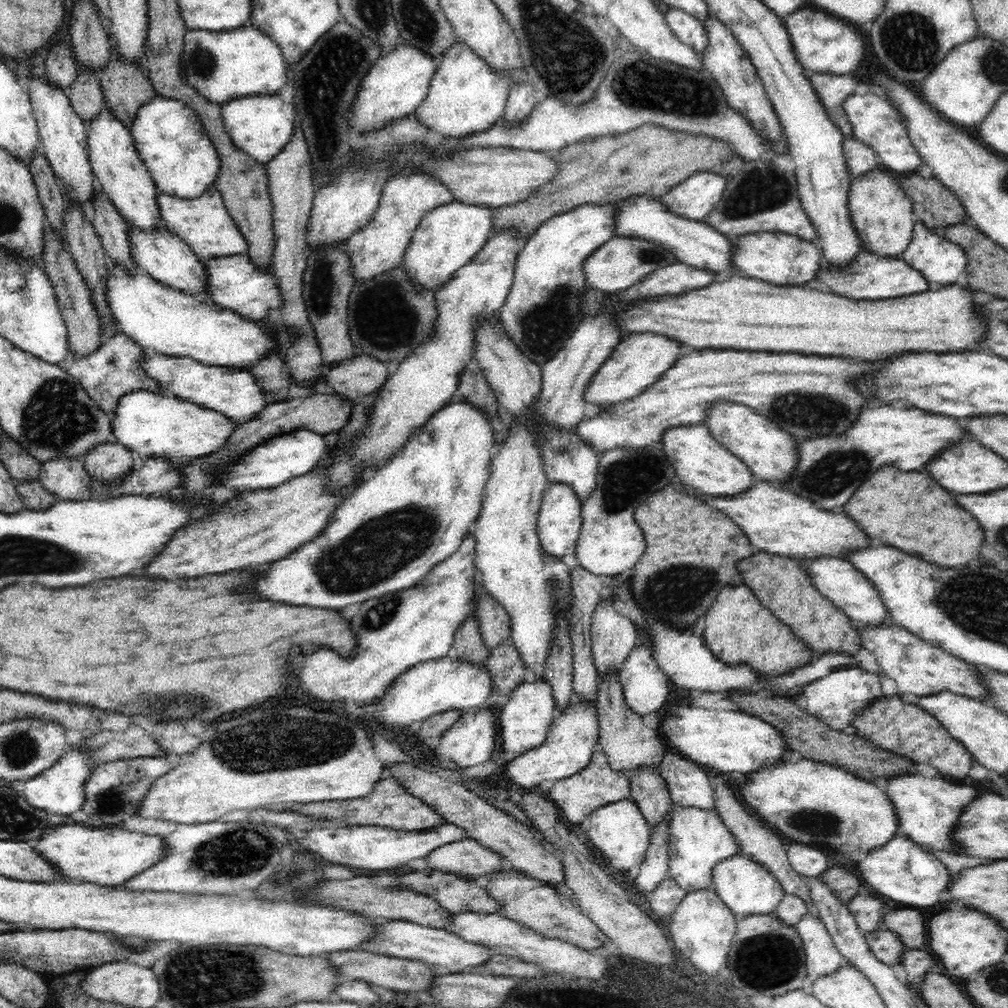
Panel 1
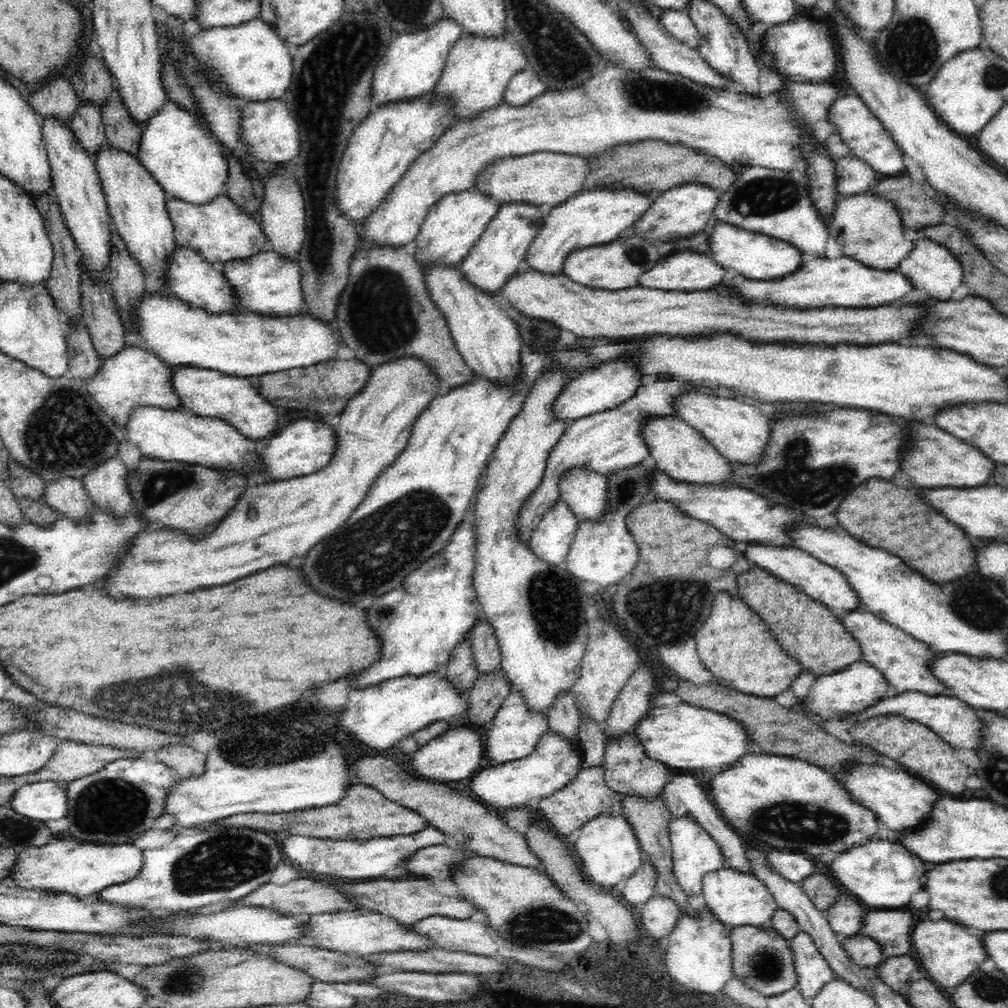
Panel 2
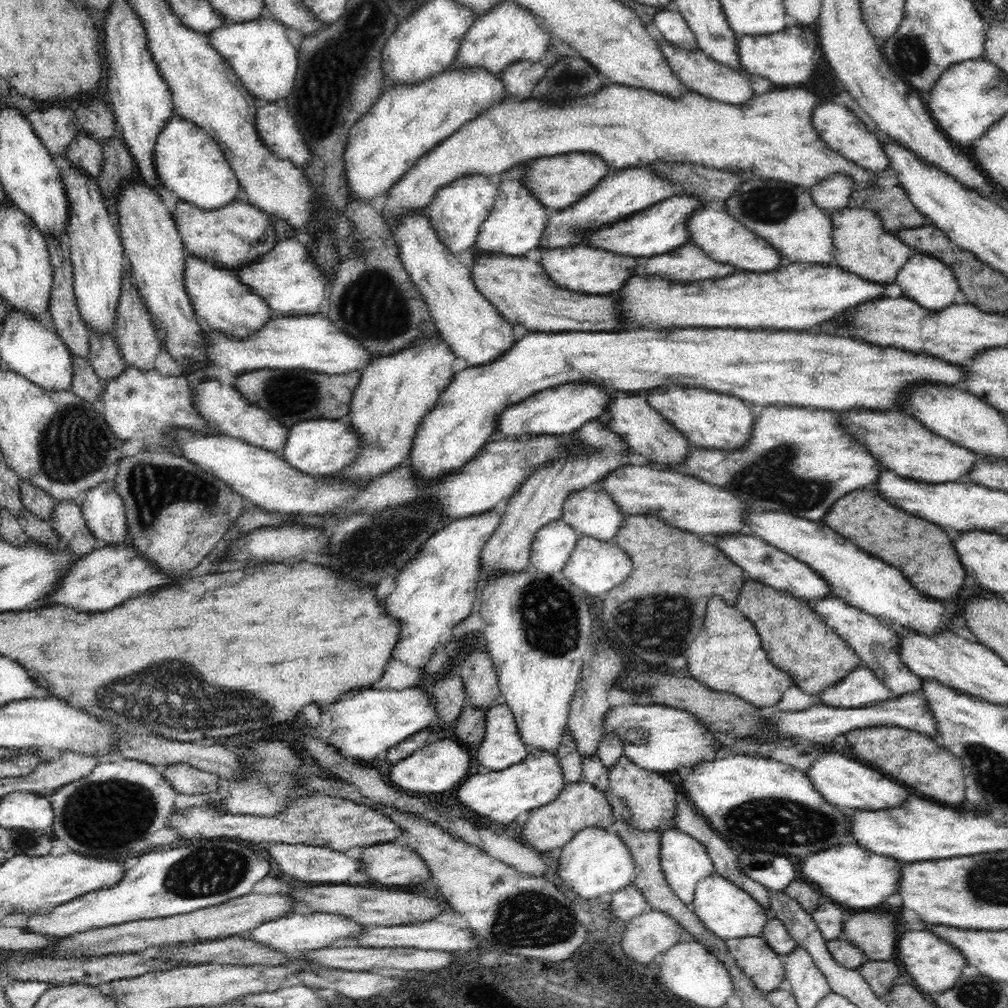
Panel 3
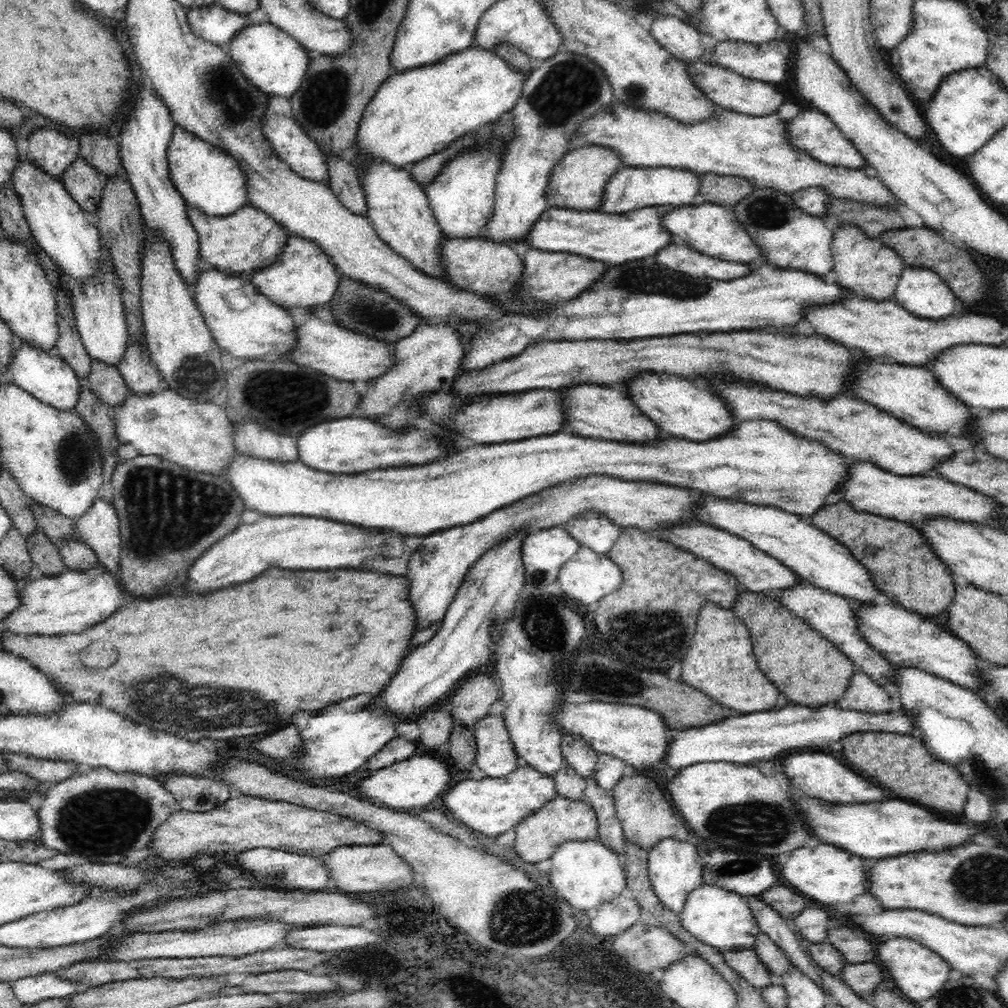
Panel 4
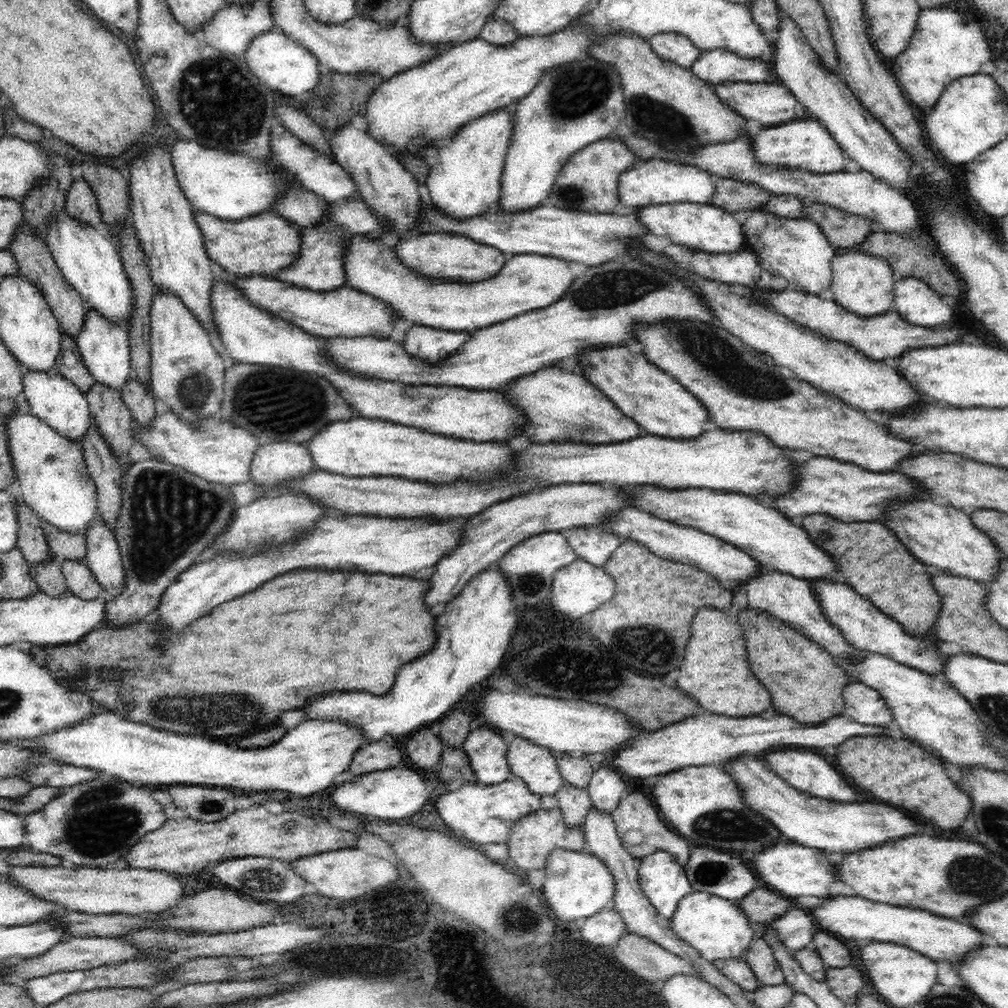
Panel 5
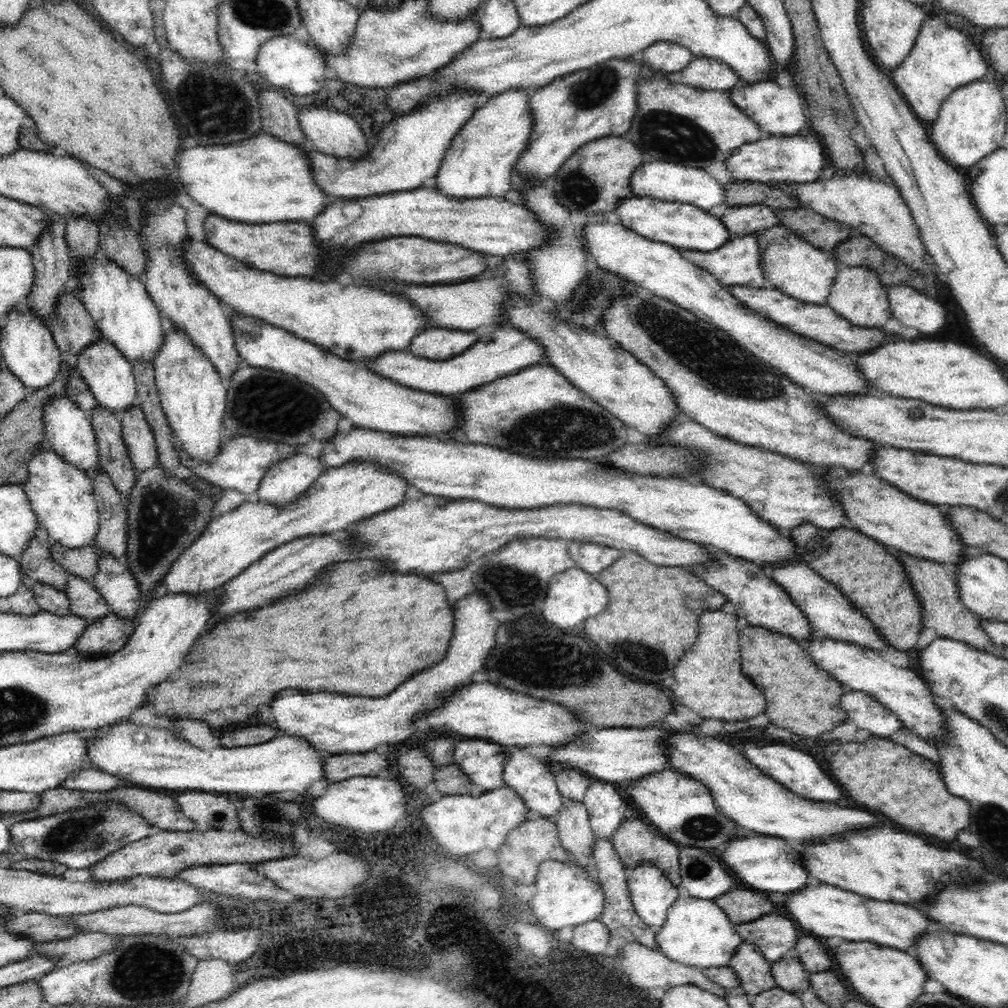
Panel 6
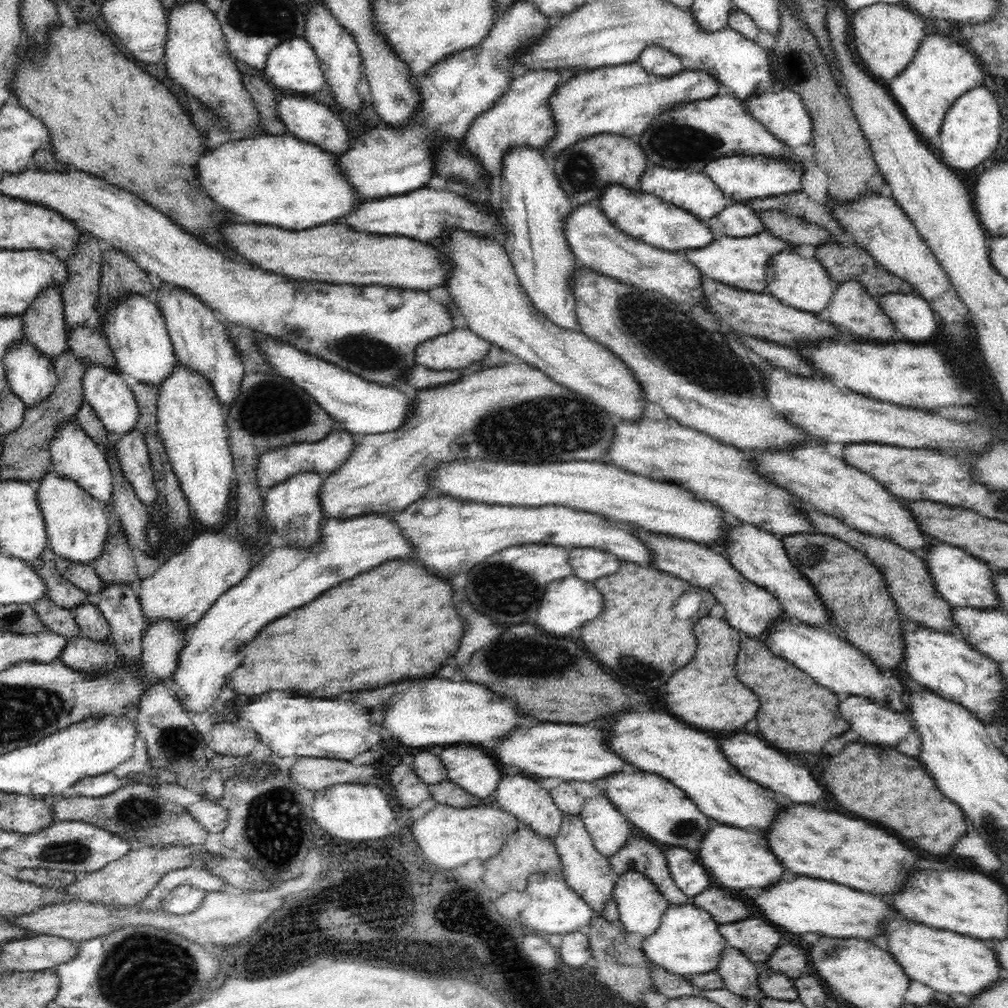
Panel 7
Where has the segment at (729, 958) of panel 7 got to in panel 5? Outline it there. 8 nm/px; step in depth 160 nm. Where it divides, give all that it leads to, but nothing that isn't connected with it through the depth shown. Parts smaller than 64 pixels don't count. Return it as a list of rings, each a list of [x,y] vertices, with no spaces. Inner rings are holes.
[[[756,935],[750,941],[748,952],[742,956],[757,976],[759,986],[779,985],[785,982],[783,970],[773,954],[772,947],[764,938]]]

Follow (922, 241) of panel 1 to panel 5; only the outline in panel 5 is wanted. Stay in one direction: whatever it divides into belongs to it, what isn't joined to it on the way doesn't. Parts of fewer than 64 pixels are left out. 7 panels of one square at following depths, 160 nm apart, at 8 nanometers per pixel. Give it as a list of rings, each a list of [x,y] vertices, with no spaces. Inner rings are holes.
[[[922,278],[895,281],[894,310],[916,326],[930,328],[952,318],[952,307],[942,303],[942,295],[932,290]]]

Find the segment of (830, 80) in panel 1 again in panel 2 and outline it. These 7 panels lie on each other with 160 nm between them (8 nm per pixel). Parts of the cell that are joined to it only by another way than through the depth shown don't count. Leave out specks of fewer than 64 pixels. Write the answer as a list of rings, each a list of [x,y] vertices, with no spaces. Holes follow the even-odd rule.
[[[606,64],[592,80],[582,86],[574,87],[572,90],[562,91],[545,91],[532,102],[528,102],[526,106],[511,106],[505,101],[496,105],[496,108],[488,110],[487,113],[482,114],[478,118],[472,120],[458,122],[455,121],[445,132],[434,142],[433,146],[425,151],[409,168],[404,172],[404,176],[392,186],[392,190],[387,194],[386,198],[379,204],[378,208],[367,217],[364,226],[359,236],[360,248],[376,249],[376,248],[399,248],[408,244],[408,241],[415,239],[419,234],[420,228],[424,223],[425,216],[432,205],[435,205],[442,197],[450,193],[459,193],[460,191],[470,189],[476,180],[476,176],[480,174],[485,167],[490,163],[497,162],[497,159],[512,157],[516,155],[526,155],[535,153],[559,153],[577,155],[580,157],[590,158],[592,156],[600,155],[601,152],[608,151],[609,148],[618,147],[630,142],[640,142],[644,139],[659,139],[662,142],[676,142],[686,147],[691,147],[696,151],[710,157],[714,157],[724,162],[724,165],[730,167],[734,172],[738,173],[750,166],[762,166],[764,168],[776,170],[798,170],[800,174],[805,177],[808,176],[808,168],[806,166],[805,154],[802,154],[801,149],[801,136],[808,131],[808,135],[815,139],[815,142],[822,142],[824,147],[828,147],[828,153],[832,155],[832,159],[838,160],[840,158],[850,157],[851,149],[848,144],[840,138],[840,132],[836,129],[836,125],[832,124],[828,119],[828,112],[832,105],[838,100],[838,88],[832,84],[812,84],[812,82],[790,82],[786,81],[779,92],[768,94],[768,97],[753,98],[748,94],[736,94],[736,92],[728,92],[724,87],[706,87],[690,81],[689,78],[684,78],[680,74],[670,74],[665,70],[654,67],[653,65],[645,67],[644,70],[624,70],[623,66],[619,64]]]

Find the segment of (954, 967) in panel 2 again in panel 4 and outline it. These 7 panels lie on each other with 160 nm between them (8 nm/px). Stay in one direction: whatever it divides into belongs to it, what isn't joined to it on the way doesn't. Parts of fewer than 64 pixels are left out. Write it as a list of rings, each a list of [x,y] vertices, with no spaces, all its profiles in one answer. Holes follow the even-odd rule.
[[[912,938],[886,939],[878,945],[874,962],[880,962],[879,965],[884,966],[884,970],[888,970],[886,974],[894,980],[895,988],[917,1004],[936,994],[954,974],[951,966],[939,954]]]

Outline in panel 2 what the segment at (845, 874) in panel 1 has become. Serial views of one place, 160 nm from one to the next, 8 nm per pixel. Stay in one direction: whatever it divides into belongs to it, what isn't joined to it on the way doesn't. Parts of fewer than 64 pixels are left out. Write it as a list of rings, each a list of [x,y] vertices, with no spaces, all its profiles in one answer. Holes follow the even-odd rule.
[[[824,871],[810,875],[801,880],[800,883],[804,894],[811,898],[814,906],[820,911],[829,909],[842,894],[840,885],[831,876],[826,875]]]

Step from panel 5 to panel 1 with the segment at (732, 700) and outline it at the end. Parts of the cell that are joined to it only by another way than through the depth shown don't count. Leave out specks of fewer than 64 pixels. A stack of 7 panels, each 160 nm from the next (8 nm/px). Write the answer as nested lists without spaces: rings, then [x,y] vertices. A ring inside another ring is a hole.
[[[723,586],[715,602],[704,616],[704,643],[720,662],[737,664],[746,662],[755,674],[786,674],[808,664],[815,654],[808,644],[796,638],[790,627],[780,622],[748,586]]]

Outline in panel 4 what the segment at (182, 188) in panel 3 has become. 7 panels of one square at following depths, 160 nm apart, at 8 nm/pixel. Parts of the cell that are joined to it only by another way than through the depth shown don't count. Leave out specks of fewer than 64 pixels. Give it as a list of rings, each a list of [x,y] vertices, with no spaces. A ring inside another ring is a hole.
[[[176,127],[169,142],[167,158],[170,179],[186,204],[212,216],[234,214],[240,207],[249,204],[244,171],[230,154],[210,142]]]

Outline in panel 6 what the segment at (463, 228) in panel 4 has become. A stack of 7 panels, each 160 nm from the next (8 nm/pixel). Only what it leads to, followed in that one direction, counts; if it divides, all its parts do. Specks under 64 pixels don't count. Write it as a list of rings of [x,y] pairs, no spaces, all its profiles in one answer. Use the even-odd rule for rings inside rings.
[[[508,90],[480,106],[452,138],[440,169],[436,172],[438,192],[456,200],[480,197],[503,198],[512,188],[513,168],[529,146],[533,132],[533,113],[529,109],[529,90]]]

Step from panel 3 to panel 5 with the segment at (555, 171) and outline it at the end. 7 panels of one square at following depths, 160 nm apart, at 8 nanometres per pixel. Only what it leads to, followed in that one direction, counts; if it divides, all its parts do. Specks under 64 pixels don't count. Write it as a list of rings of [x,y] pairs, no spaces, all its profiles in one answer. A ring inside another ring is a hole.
[[[616,138],[598,140],[576,152],[561,168],[549,192],[550,203],[562,210],[591,211],[594,214],[613,213],[618,204],[618,177],[632,169],[637,158]]]

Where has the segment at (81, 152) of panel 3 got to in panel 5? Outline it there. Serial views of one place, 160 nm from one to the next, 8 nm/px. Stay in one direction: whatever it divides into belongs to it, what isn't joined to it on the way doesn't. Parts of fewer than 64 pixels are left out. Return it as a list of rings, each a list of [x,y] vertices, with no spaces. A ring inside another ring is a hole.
[[[84,178],[73,181],[68,188],[64,211],[71,215],[72,219],[80,220],[80,223],[88,223],[94,229],[100,229],[102,226],[103,216],[99,203],[91,186]]]

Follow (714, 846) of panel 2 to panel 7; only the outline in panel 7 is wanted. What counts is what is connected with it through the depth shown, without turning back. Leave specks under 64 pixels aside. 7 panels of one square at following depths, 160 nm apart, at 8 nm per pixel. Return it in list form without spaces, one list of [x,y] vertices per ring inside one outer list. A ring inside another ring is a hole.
[[[640,871],[621,874],[613,888],[625,933],[638,933],[644,938],[659,927],[668,901],[654,882]]]

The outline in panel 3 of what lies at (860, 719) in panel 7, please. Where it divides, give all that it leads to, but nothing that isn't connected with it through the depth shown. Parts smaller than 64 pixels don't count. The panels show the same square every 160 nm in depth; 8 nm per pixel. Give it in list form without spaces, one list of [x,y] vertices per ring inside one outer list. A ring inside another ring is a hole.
[[[858,666],[818,695],[820,704],[844,709],[875,706],[894,698],[891,690],[866,666]]]

